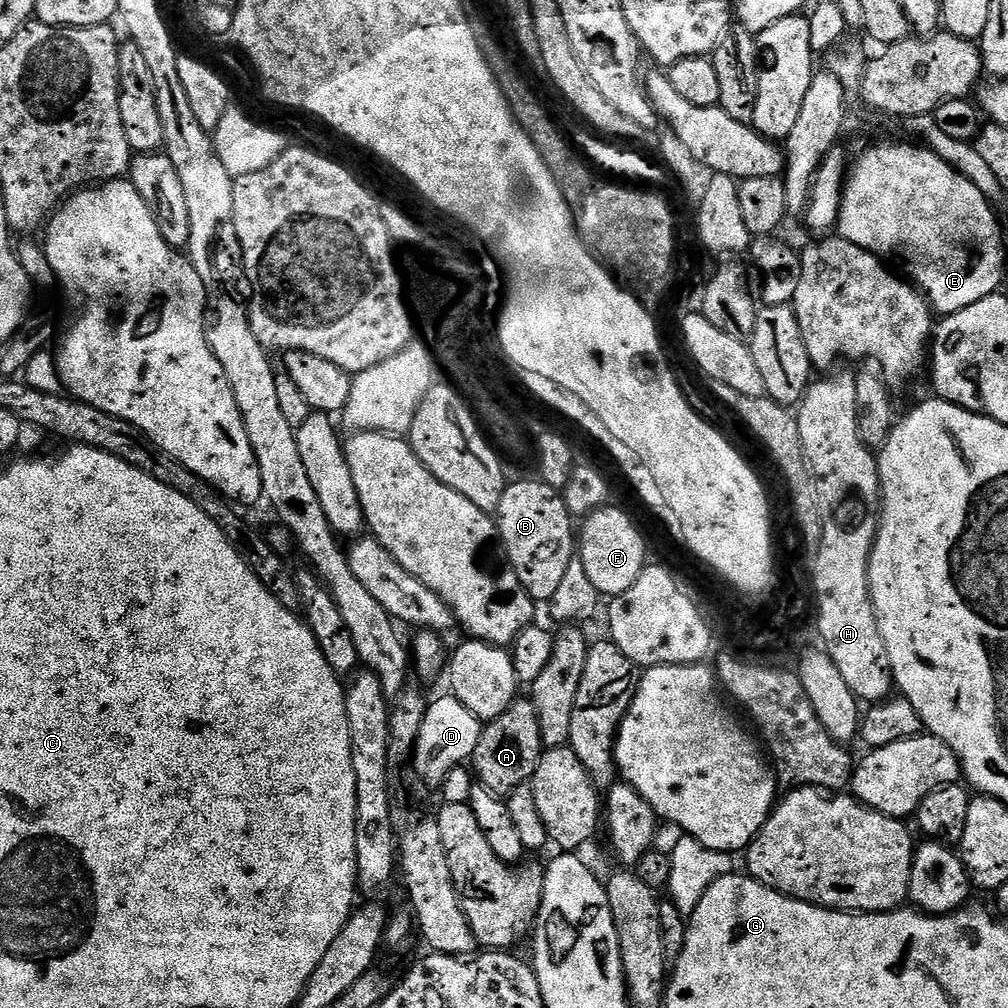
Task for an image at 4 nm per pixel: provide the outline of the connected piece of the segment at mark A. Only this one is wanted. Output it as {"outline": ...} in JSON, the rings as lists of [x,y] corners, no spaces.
{"outline":[[[518,698],[505,712],[498,714],[498,718],[487,721],[483,725],[480,737],[478,738],[478,746],[474,750],[470,764],[474,769],[475,779],[479,783],[487,786],[494,795],[507,798],[514,790],[518,790],[518,786],[531,781],[544,749],[542,730],[538,730],[538,714],[534,710],[531,699]]]}

